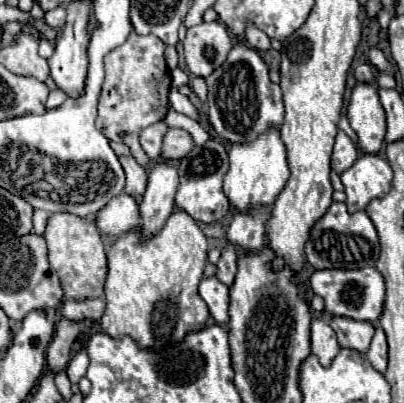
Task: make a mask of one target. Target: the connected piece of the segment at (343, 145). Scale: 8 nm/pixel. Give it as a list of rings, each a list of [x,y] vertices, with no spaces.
[[[338,131],[338,135],[336,135],[336,145],[334,145],[334,151],[332,151],[332,169],[334,169],[336,173],[342,173],[342,171],[346,171],[356,159],[358,159],[358,151],[356,151],[352,139],[350,139],[344,131]]]

